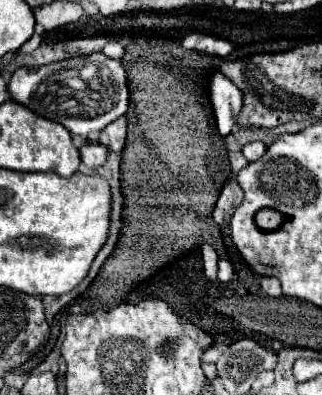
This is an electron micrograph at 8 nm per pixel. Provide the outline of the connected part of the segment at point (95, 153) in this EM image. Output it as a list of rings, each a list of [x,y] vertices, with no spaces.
[[[84,145],[84,147],[80,147],[80,157],[82,157],[82,163],[86,167],[96,169],[106,161],[106,147],[102,147],[102,145]]]

